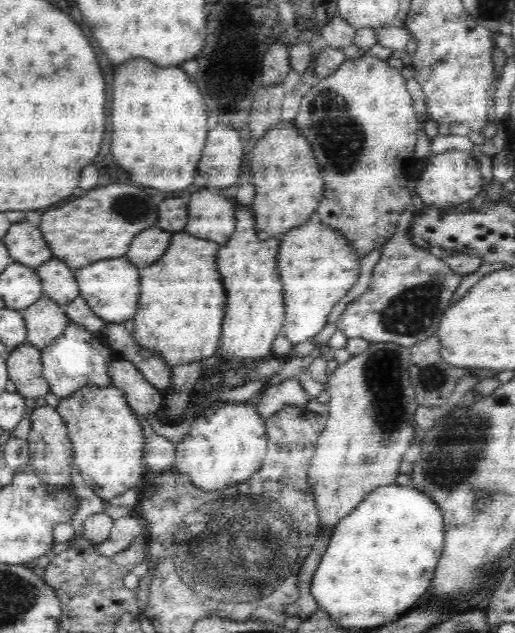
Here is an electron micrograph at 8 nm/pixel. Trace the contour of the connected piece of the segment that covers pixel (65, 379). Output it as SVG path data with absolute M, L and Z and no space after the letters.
M70 322L64 333L50 344L41 351L42 371L48 386L50 386L50 392L58 398L71 396L84 385L99 387L113 385L107 370L108 365L112 362L110 359L111 348L98 339L97 333L89 331L78 323Z

